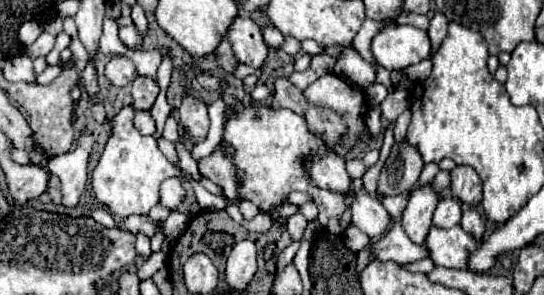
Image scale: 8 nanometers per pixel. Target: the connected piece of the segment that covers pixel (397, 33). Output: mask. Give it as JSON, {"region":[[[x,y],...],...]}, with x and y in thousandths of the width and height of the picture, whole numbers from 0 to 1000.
{"region":[[[726,54],[708,68],[708,88],[682,142],[682,176],[693,217],[711,237],[741,237],[756,217],[770,217],[792,183],[789,122],[763,88],[726,81]]]}

